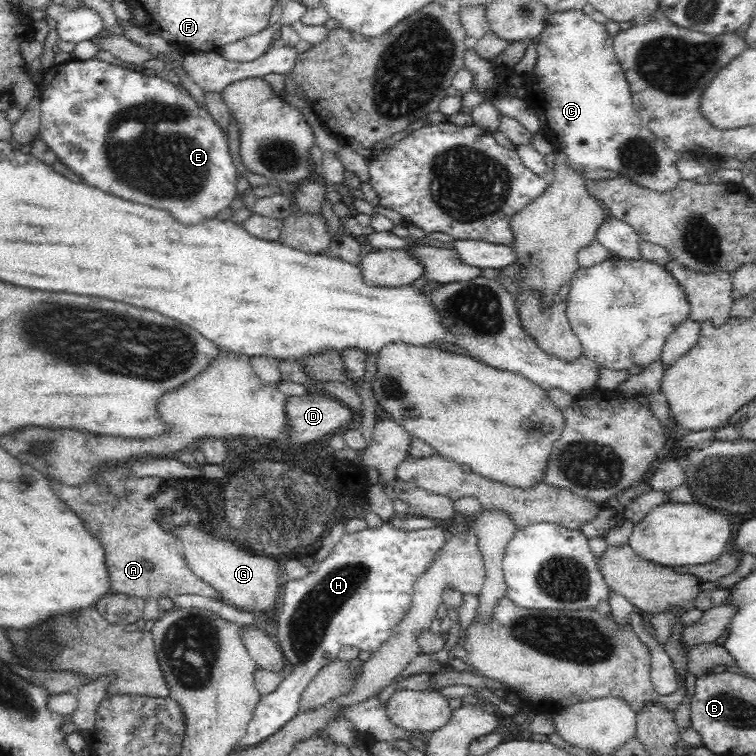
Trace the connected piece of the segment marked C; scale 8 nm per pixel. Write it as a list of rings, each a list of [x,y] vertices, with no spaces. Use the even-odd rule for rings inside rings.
[[[566,11],[552,13],[545,29],[539,34],[539,44],[537,48],[537,57],[535,58],[533,67],[530,71],[530,82],[526,82],[526,90],[528,90],[528,98],[522,98],[530,107],[530,110],[538,117],[539,130],[549,140],[570,159],[575,165],[584,166],[587,169],[594,170],[610,170],[617,172],[615,178],[632,179],[638,186],[649,187],[654,191],[668,191],[675,187],[675,184],[682,182],[684,178],[680,176],[676,164],[681,159],[679,153],[672,150],[662,138],[654,136],[654,133],[644,126],[641,118],[638,118],[636,111],[633,109],[633,95],[631,94],[629,83],[621,71],[615,50],[613,49],[613,36],[608,33],[605,26],[595,22],[591,16],[586,16],[581,11]]]

